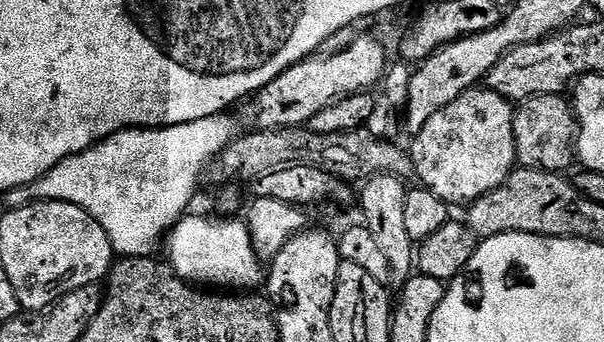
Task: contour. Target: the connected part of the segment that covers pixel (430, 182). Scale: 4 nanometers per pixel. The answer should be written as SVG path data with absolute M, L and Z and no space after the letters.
M486 85L472 87L470 91L461 93L457 101L449 101L445 109L433 113L433 117L425 121L422 134L423 136L416 138L412 142L416 143L409 147L410 157L415 162L415 175L423 178L422 186L426 190L432 191L449 205L474 203L485 193L497 189L497 185L504 183L511 176L511 172L516 170L515 111L512 100L498 95Z

